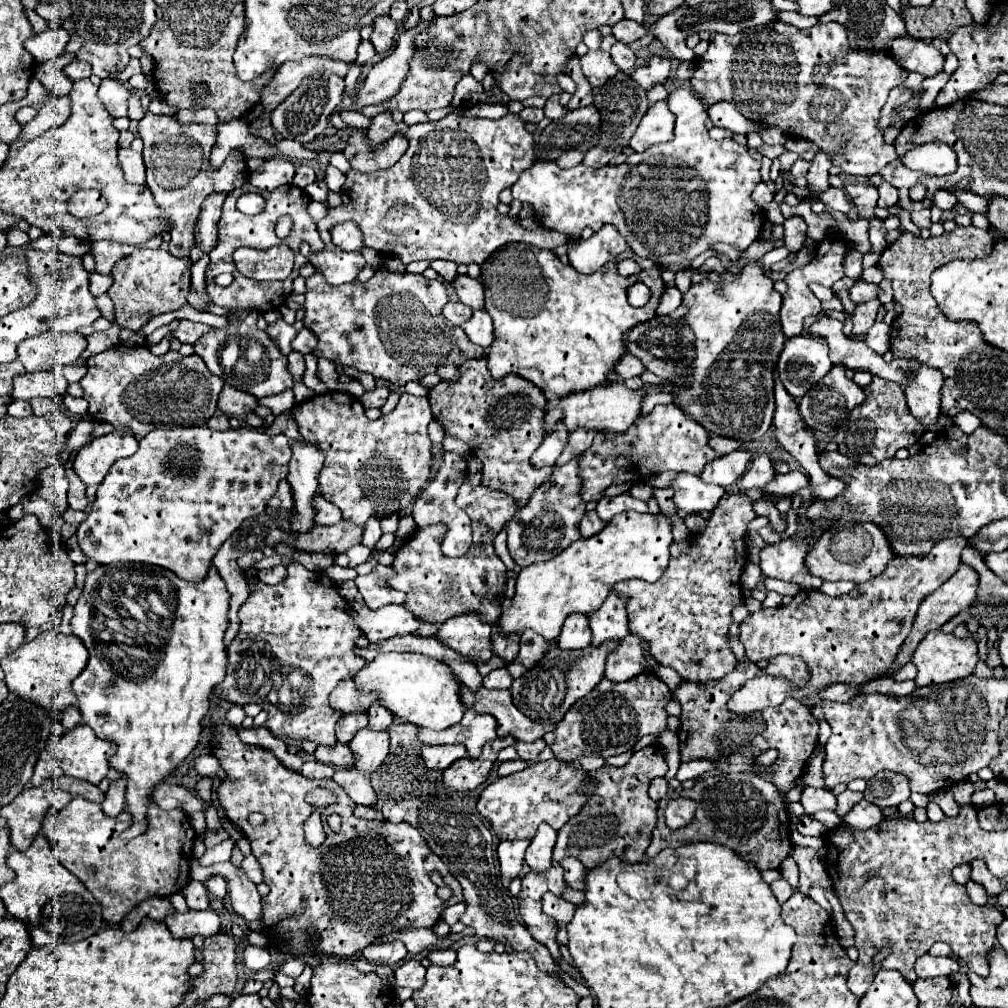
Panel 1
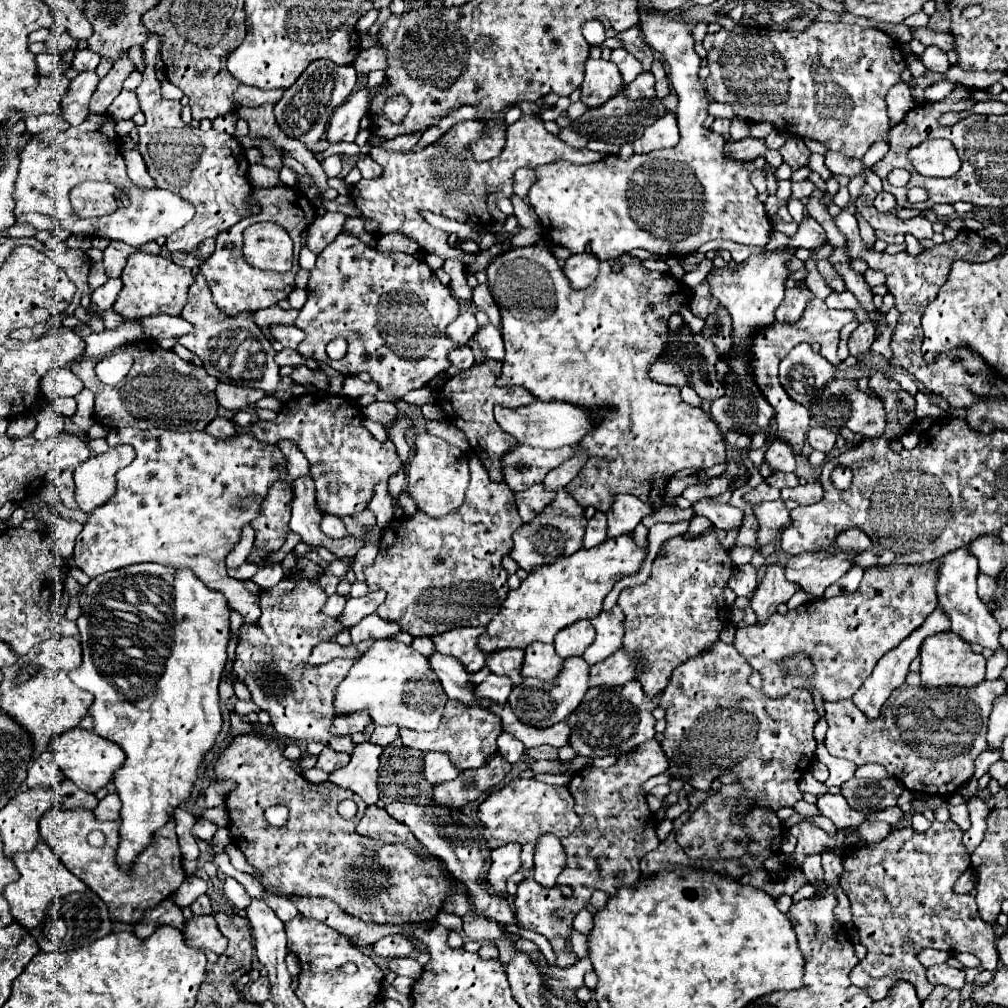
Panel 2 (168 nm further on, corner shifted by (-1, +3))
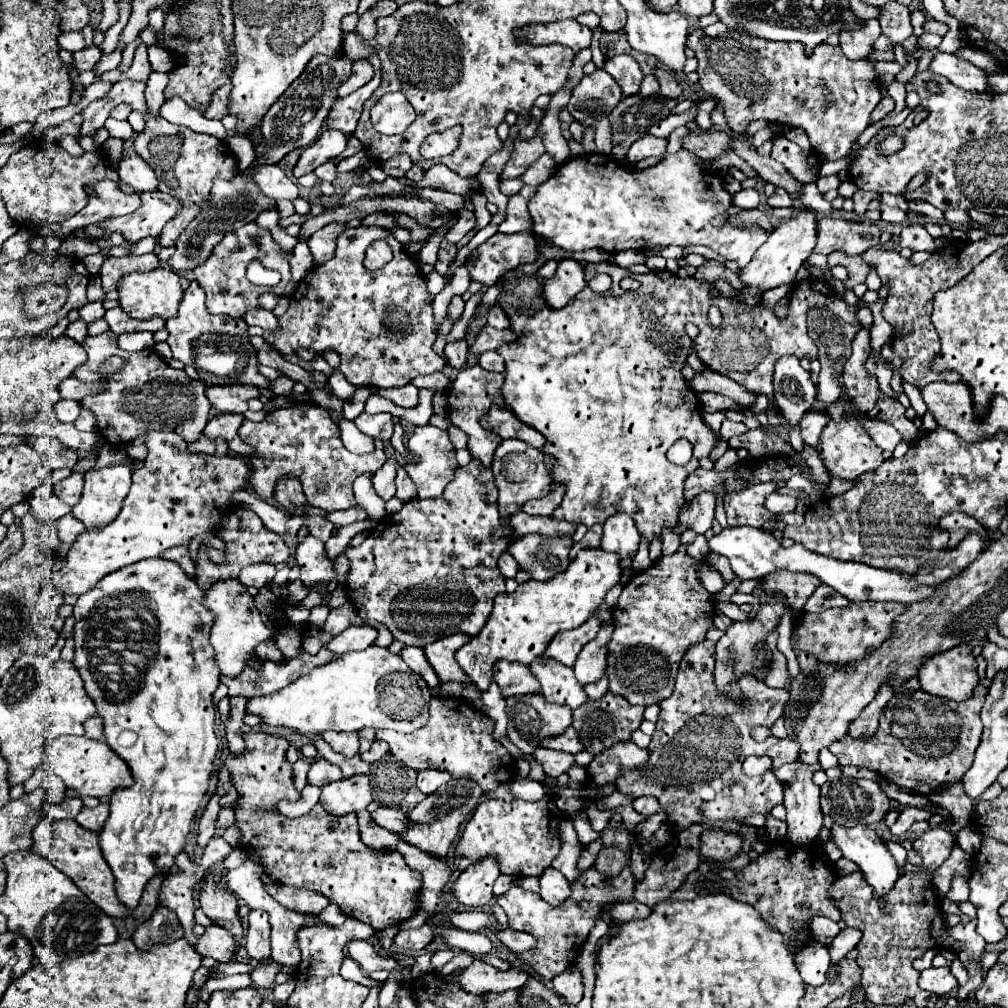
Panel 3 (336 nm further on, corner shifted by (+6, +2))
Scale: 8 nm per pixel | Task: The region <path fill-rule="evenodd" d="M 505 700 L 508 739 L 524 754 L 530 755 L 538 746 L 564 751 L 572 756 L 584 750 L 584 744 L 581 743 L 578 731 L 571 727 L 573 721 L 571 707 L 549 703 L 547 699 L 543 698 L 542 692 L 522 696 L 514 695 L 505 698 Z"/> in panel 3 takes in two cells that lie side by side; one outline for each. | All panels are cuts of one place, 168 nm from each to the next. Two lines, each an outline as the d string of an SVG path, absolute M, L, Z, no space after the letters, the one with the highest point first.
M542 692L514 695L505 698L506 714L508 717L507 736L524 754L530 755L534 752L534 748L539 746L539 742L543 738L561 735L568 727L571 727L573 721L573 709L567 705L557 705L557 703L549 703L543 698Z
M568 727L561 735L543 738L539 746L564 751L566 754L576 755L579 751L584 750L584 744L578 736L578 731L574 727Z

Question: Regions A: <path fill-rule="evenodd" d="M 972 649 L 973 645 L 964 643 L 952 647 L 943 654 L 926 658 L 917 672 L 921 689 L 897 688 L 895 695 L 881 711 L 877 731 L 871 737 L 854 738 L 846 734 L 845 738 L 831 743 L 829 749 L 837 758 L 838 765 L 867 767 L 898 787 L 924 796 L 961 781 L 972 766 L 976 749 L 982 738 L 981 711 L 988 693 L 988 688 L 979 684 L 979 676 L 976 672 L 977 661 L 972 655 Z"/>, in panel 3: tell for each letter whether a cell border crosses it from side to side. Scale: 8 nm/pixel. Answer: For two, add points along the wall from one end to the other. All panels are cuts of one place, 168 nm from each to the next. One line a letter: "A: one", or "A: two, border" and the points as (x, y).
A: two, border (978, 683), (973, 688), (970, 696), (958, 701), (920, 690)

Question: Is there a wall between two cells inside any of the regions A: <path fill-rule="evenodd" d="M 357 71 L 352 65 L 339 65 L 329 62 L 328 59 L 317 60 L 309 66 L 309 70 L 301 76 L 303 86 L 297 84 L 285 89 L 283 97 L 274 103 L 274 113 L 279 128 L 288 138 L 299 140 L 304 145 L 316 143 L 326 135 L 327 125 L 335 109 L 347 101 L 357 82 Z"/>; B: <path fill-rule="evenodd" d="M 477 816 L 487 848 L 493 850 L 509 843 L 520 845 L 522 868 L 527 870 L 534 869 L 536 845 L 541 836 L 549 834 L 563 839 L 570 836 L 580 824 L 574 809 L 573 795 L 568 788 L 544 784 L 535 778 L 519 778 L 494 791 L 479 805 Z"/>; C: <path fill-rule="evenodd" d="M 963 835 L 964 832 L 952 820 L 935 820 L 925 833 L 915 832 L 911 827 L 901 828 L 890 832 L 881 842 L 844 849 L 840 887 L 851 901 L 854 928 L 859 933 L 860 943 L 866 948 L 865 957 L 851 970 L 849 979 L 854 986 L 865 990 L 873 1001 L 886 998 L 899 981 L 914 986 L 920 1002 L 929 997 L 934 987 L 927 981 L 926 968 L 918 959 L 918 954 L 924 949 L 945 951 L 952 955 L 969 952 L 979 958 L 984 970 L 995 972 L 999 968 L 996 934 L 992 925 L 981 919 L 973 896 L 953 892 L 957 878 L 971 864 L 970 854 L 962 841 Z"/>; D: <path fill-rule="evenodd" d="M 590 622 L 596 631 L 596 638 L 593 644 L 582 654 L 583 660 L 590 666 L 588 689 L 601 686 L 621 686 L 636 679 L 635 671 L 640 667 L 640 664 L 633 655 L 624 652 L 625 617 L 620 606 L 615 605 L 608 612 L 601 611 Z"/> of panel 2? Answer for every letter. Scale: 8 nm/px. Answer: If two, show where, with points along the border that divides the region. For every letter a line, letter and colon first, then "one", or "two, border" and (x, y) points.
A: one
B: one
C: one
D: two, border (622, 649), (618, 649), (611, 656), (598, 661), (590, 667)

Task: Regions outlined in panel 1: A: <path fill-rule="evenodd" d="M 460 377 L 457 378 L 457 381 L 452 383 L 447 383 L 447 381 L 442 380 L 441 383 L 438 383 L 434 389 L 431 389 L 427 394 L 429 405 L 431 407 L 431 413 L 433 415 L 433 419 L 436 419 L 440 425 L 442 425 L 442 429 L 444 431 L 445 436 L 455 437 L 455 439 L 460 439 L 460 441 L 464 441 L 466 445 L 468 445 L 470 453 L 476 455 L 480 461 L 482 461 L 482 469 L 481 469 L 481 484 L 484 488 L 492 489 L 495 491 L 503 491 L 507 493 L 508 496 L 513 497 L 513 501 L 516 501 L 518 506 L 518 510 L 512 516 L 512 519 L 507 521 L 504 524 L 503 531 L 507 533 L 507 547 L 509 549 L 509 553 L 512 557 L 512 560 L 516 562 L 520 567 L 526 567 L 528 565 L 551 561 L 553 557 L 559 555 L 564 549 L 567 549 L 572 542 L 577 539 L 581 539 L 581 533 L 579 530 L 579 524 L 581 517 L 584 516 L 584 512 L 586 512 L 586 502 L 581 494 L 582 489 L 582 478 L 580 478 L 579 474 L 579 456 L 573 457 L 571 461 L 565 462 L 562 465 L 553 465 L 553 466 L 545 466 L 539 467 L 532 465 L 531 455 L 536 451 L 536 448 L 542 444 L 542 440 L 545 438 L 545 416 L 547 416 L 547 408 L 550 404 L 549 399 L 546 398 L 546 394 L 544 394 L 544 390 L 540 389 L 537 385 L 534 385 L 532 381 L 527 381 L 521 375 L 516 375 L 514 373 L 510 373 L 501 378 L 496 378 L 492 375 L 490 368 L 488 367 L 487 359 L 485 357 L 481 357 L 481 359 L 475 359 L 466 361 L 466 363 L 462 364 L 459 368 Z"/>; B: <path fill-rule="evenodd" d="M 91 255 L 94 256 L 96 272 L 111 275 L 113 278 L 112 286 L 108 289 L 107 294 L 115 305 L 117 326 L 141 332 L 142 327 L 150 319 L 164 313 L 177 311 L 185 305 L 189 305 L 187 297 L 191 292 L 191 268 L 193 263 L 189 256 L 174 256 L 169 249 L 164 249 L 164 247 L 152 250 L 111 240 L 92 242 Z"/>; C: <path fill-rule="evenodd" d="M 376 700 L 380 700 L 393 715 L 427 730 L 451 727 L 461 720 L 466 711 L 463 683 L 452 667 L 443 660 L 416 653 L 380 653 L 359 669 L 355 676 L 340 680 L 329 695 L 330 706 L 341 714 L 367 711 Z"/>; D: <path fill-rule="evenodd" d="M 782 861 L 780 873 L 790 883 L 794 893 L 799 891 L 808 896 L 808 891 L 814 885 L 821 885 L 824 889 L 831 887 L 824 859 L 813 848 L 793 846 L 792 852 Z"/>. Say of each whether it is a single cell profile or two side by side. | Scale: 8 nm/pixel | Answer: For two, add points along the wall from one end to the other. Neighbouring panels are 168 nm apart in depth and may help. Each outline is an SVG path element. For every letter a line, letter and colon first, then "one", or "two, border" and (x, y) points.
A: two, border (551, 466), (551, 471), (547, 478), (531, 492), (527, 503), (519, 506)
B: two, border (138, 247), (122, 256), (111, 267), (111, 274)
C: two, border (355, 676), (356, 687), (364, 693), (374, 691), (377, 699)
D: two, border (789, 854), (799, 870), (798, 890)

